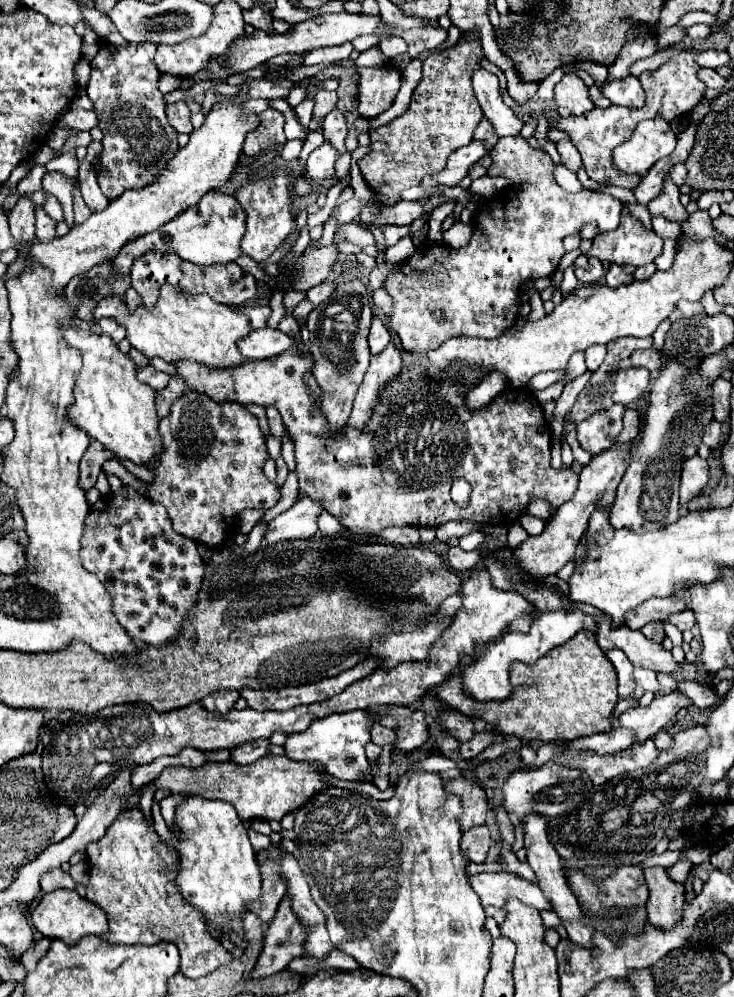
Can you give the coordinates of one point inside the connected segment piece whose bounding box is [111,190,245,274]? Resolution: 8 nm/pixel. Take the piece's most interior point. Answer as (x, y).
(209, 233)

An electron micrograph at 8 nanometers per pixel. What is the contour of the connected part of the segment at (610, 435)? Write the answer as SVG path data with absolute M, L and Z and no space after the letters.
M613 404L603 412L591 414L587 420L577 424L577 440L583 450L601 454L613 446L615 436L623 428L623 404Z

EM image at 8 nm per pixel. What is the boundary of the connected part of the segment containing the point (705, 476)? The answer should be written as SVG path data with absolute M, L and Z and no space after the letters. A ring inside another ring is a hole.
M699 456L685 460L681 472L681 498L679 498L681 512L687 510L689 500L693 500L703 492L707 480L709 480L709 466L705 460L701 460Z

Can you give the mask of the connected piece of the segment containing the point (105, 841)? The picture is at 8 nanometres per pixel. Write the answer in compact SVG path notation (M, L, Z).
M133 808L133 812L119 812L117 820L107 828L105 836L99 842L89 844L85 850L89 862L89 884L87 884L87 900L105 910L109 918L109 932L105 940L109 944L157 944L157 942L173 942L181 952L181 974L187 978L201 978L221 964L229 964L233 960L231 952L221 946L209 932L207 924L183 896L177 886L177 854L169 850L169 846L155 834L153 826L143 820L141 808Z

